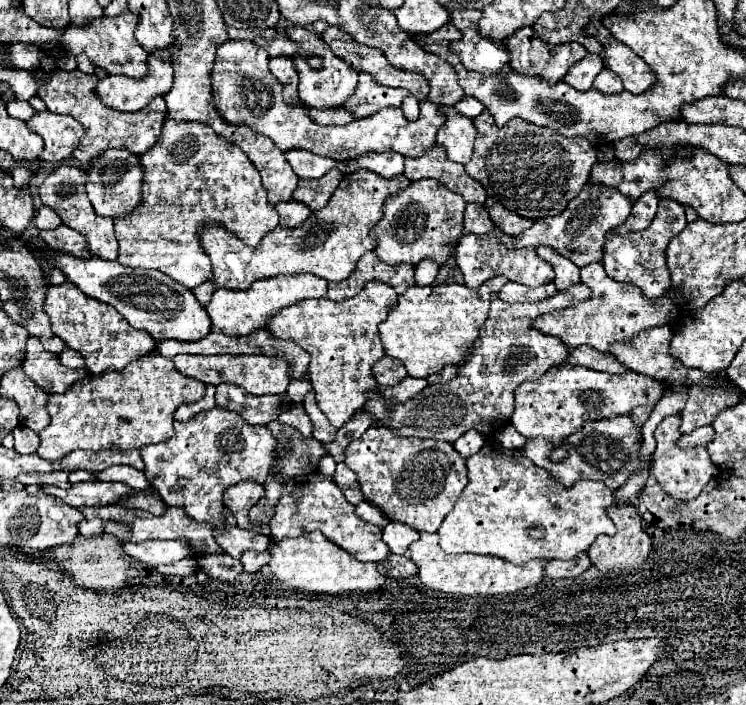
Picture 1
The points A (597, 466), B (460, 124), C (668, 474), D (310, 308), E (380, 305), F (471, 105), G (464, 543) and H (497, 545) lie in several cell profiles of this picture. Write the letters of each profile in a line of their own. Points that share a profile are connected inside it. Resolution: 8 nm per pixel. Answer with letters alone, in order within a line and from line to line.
A
B
C
D E
F
G H

